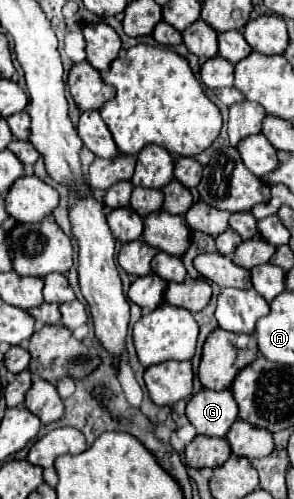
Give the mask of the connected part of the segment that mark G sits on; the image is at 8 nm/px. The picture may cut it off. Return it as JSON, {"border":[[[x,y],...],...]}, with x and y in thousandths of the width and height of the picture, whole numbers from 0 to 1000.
{"border":[[[687,780],[633,812],[633,836],[680,872],[762,876],[810,840],[810,812],[789,784]]]}

